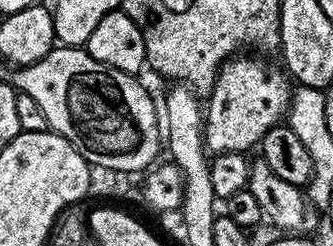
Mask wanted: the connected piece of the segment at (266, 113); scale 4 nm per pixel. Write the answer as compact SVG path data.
M248 54L233 55L221 64L212 91L207 93L203 109L204 146L209 153L247 153L248 148L255 149L264 135L287 117L294 88L285 69L244 55Z

